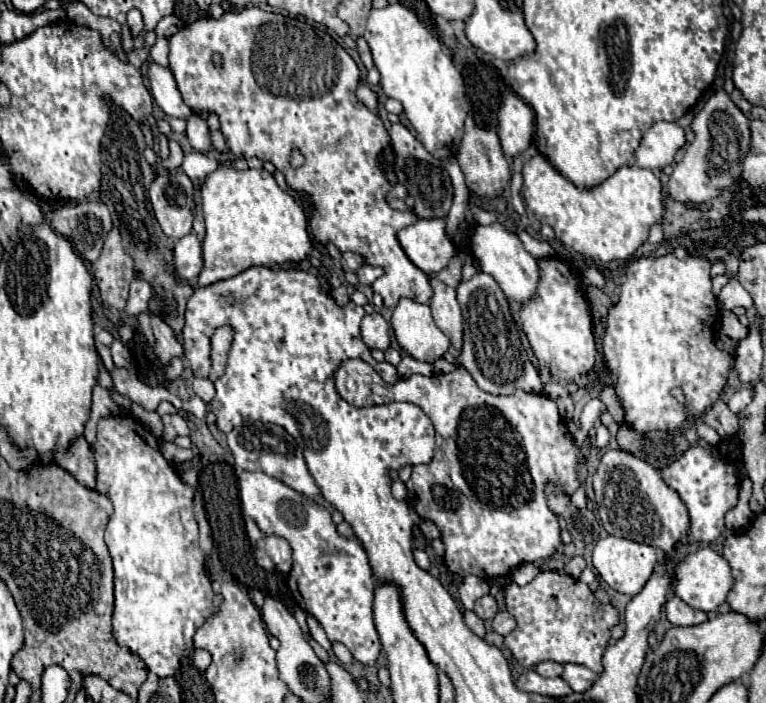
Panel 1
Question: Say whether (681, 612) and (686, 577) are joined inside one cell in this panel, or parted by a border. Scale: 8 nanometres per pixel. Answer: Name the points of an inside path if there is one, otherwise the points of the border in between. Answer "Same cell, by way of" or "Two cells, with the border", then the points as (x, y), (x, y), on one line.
Two cells, with the border (671, 593), (677, 595), (679, 599), (682, 599), (693, 609), (699, 609), (699, 611), (710, 614)

